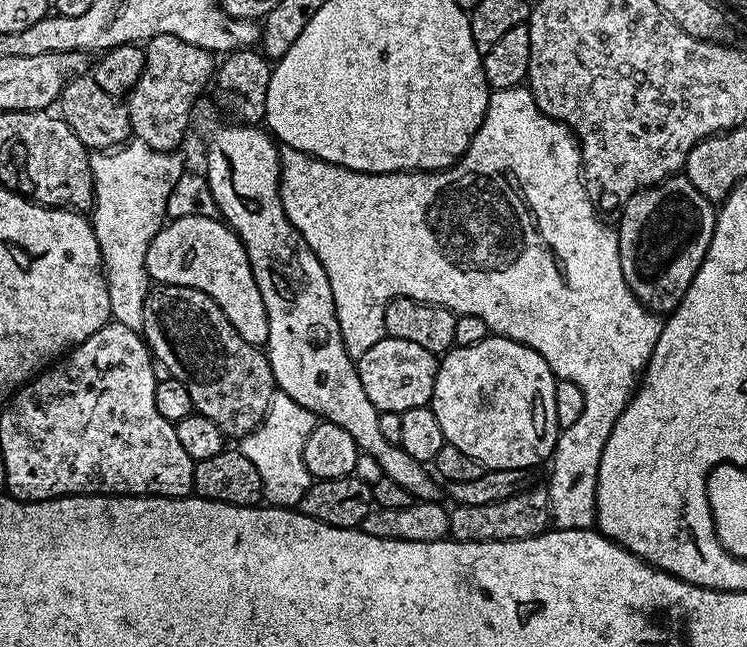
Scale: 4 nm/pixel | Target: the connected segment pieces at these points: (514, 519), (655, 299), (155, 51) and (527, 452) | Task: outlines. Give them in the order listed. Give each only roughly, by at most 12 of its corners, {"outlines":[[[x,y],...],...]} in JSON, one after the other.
{"outlines":[[[547,487],[484,506],[457,504],[448,536],[521,540],[547,532]],[[683,174],[618,212],[622,274],[657,314],[680,305],[717,205]],[[170,34],[147,41],[126,97],[132,136],[176,152],[218,64]],[[489,334],[439,357],[430,407],[485,469],[556,448],[556,382]]]}

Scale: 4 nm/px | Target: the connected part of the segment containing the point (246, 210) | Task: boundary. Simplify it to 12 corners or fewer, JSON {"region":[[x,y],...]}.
{"region":[[239,122],[206,183],[268,315],[277,389],[342,426],[413,501],[442,488],[378,430],[330,278],[280,197],[281,149]]}

